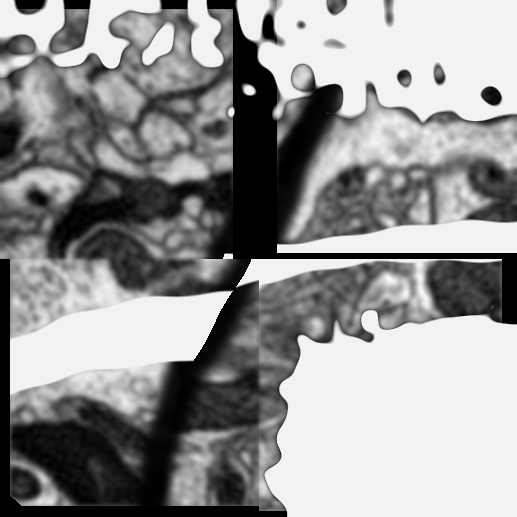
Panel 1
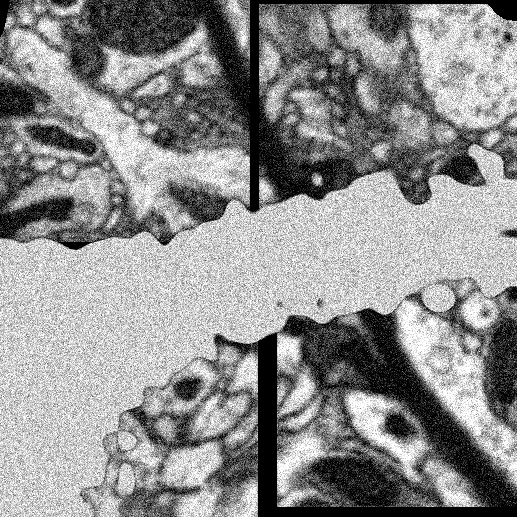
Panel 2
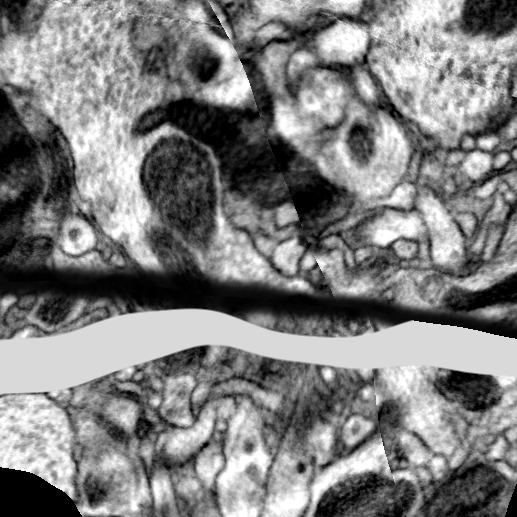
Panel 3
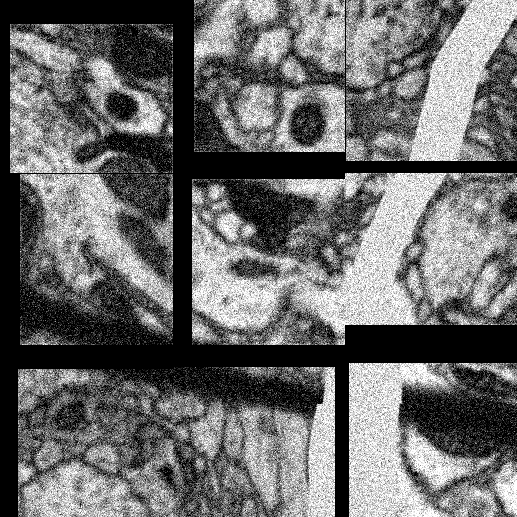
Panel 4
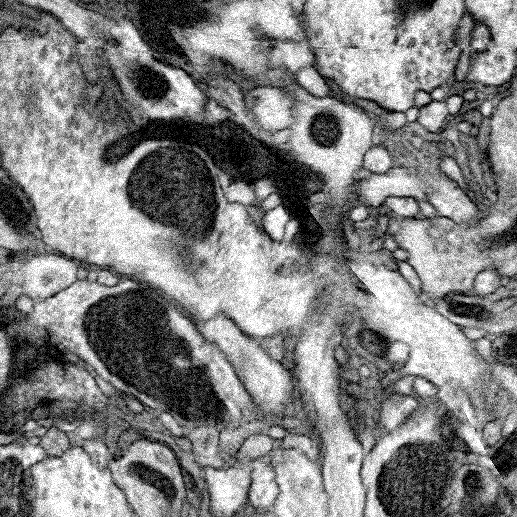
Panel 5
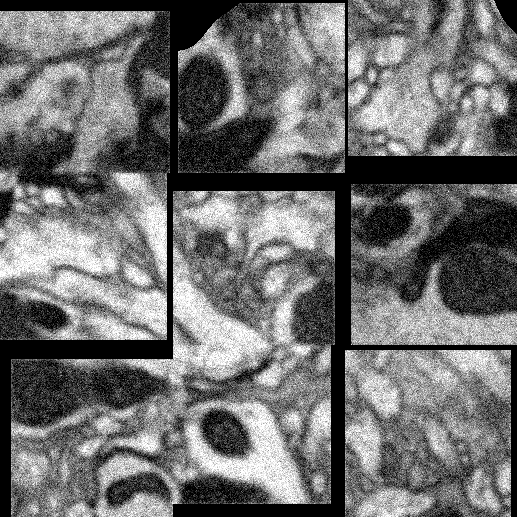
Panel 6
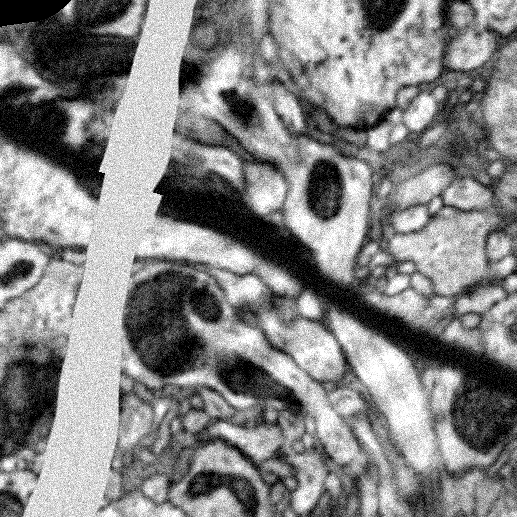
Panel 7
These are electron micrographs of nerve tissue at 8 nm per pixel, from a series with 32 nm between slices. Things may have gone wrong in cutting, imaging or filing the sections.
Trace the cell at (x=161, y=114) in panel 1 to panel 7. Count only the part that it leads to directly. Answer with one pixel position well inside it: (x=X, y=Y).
(x=266, y=190)

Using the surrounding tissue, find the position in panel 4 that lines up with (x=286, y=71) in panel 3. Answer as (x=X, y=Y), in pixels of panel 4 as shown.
(x=226, y=97)

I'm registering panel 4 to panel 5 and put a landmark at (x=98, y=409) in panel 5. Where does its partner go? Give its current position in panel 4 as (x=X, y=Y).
(x=105, y=402)

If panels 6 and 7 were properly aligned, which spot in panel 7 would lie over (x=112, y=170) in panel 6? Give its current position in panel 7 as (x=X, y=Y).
(x=9, y=367)

